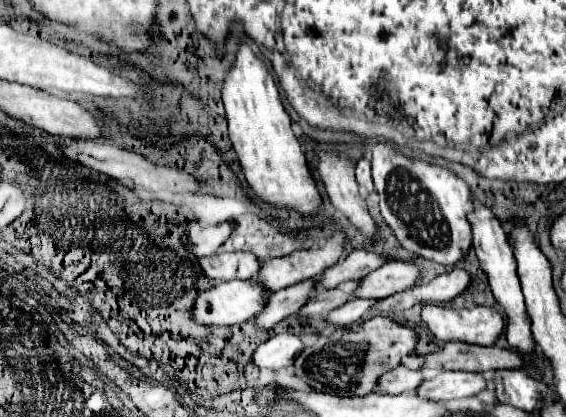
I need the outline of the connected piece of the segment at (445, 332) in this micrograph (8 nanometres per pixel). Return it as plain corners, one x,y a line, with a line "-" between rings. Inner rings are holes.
428,304
422,308
422,320
438,340
480,346
494,346
506,328
504,314
486,306
476,306
472,310
452,310

